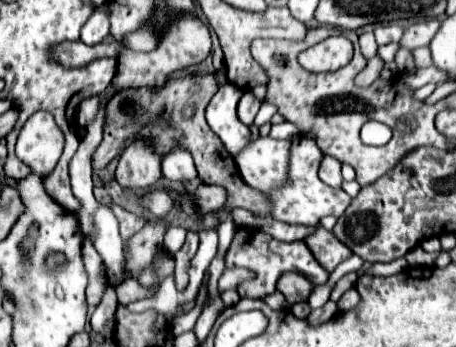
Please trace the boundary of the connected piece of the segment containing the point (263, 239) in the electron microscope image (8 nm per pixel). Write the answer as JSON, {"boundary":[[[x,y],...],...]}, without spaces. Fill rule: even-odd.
{"boundary":[[[238,228],[234,240],[228,248],[226,268],[246,268],[246,270],[254,272],[252,280],[244,280],[238,284],[238,294],[248,296],[248,298],[260,298],[260,300],[274,292],[276,282],[282,276],[282,272],[300,272],[314,286],[326,284],[330,278],[330,272],[322,270],[322,266],[316,262],[314,254],[306,246],[306,242],[280,242],[260,230],[250,230],[250,228]]]}

